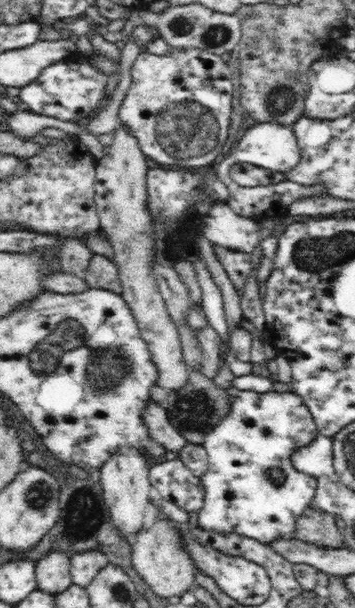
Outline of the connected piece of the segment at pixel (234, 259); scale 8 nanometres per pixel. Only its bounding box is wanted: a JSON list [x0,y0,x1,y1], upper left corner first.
[213,245,252,298]

